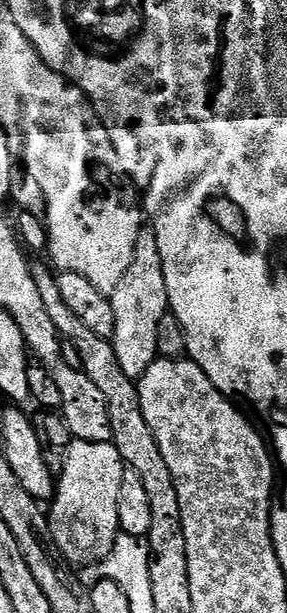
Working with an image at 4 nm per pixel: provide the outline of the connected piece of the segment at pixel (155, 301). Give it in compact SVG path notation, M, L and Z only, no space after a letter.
M143 228L142 234L136 239L136 251L132 251L132 267L124 271L124 279L120 279L120 284L114 293L109 294L109 299L116 315L116 331L112 338L116 359L120 359L124 375L131 379L141 379L150 365L159 359L156 331L160 331L160 319L167 317L170 307L160 247L156 243L153 228Z

